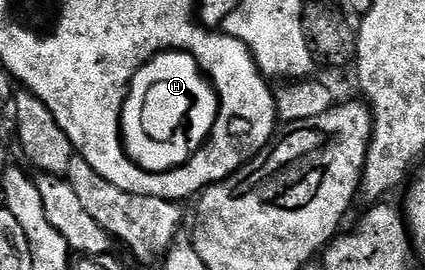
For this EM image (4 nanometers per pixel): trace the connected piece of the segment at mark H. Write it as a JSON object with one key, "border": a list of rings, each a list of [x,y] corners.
{"border":[[[163,51],[148,60],[130,82],[130,91],[122,107],[122,145],[133,163],[145,171],[168,171],[171,167],[183,167],[210,138],[210,130],[214,128],[217,116],[218,92],[203,75],[198,62],[184,51]]]}

